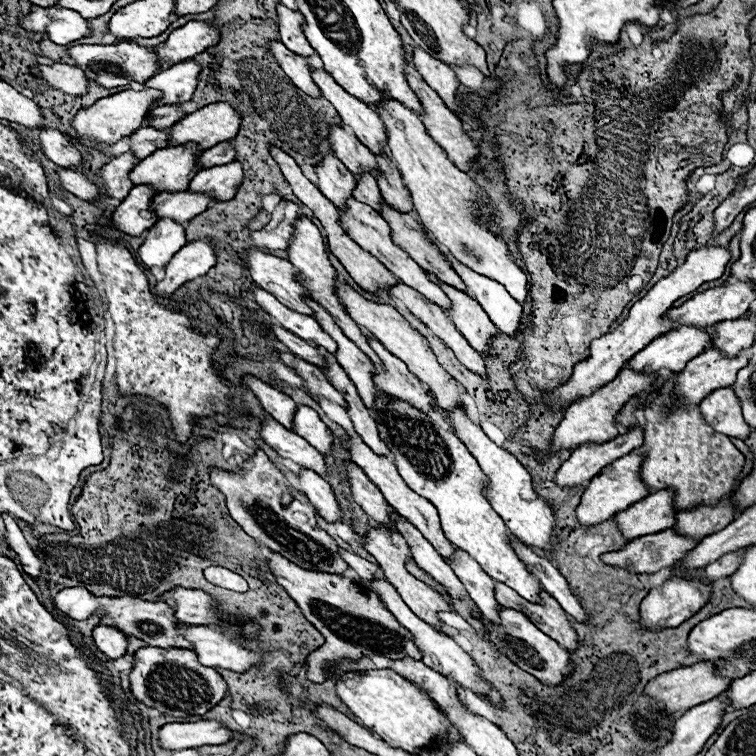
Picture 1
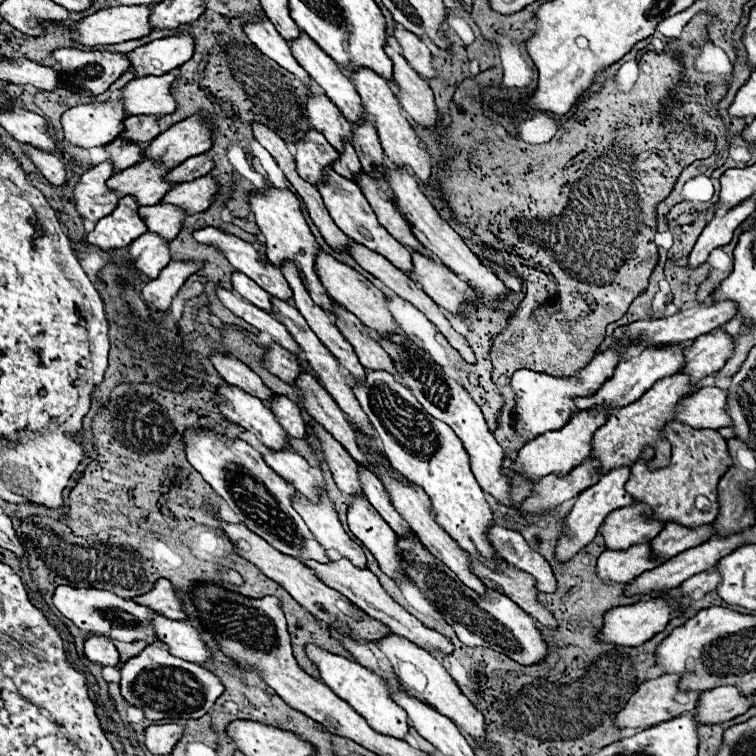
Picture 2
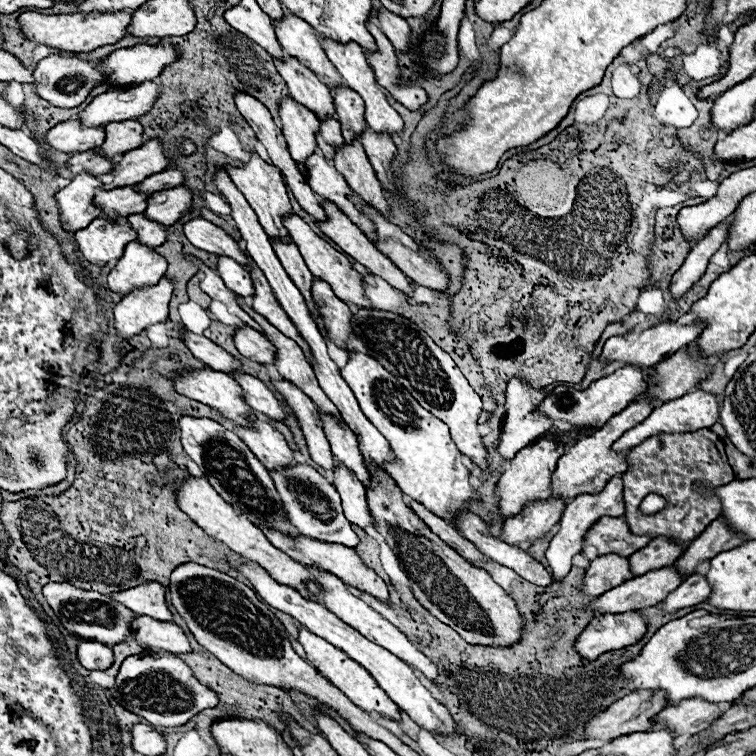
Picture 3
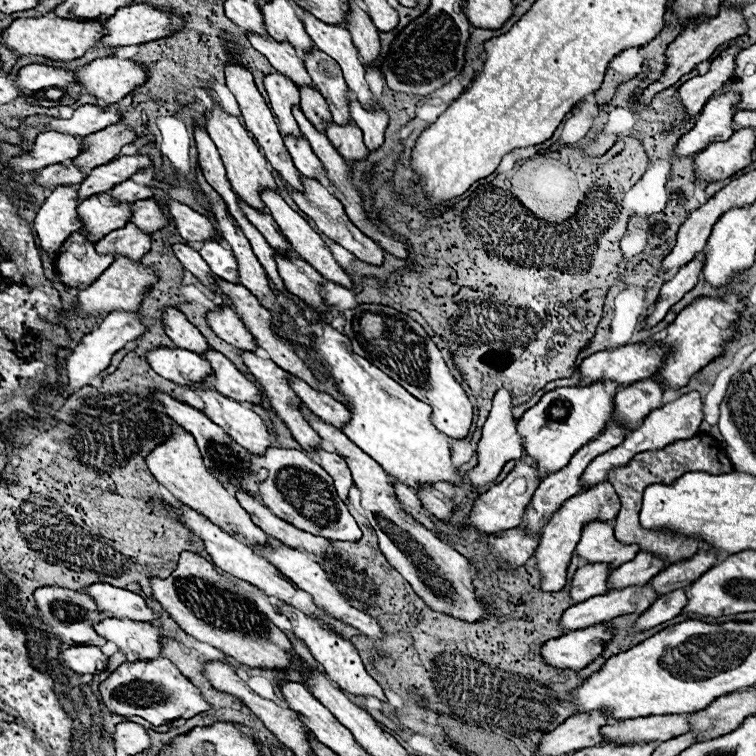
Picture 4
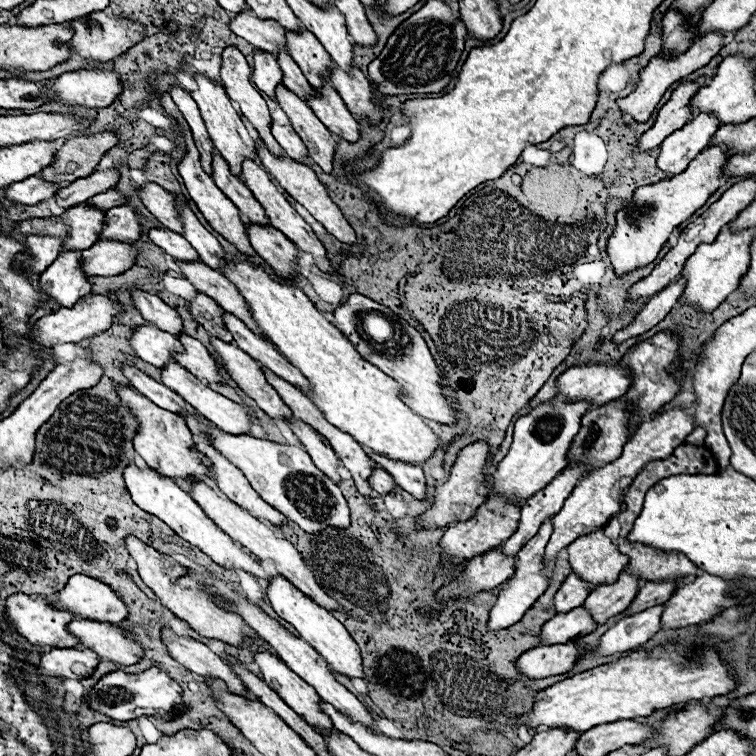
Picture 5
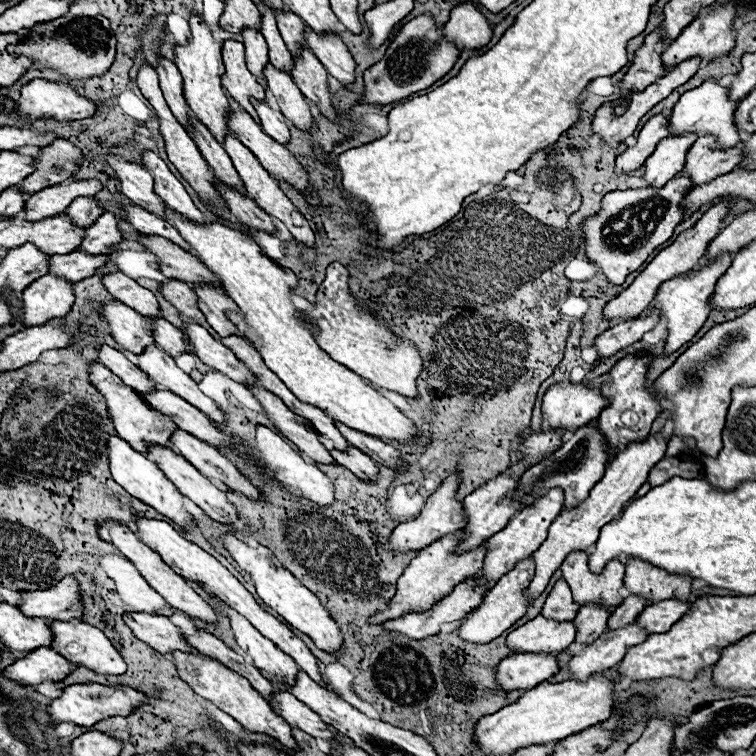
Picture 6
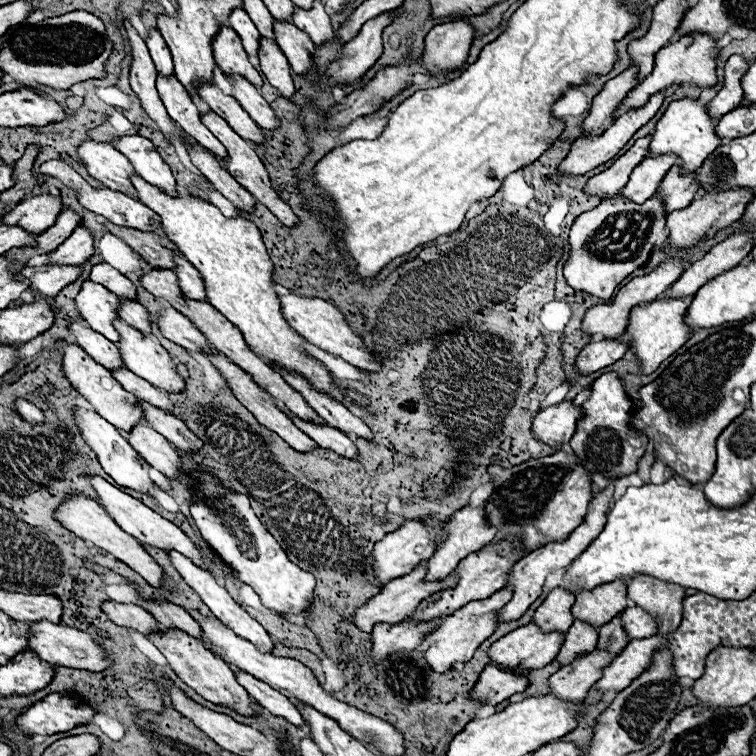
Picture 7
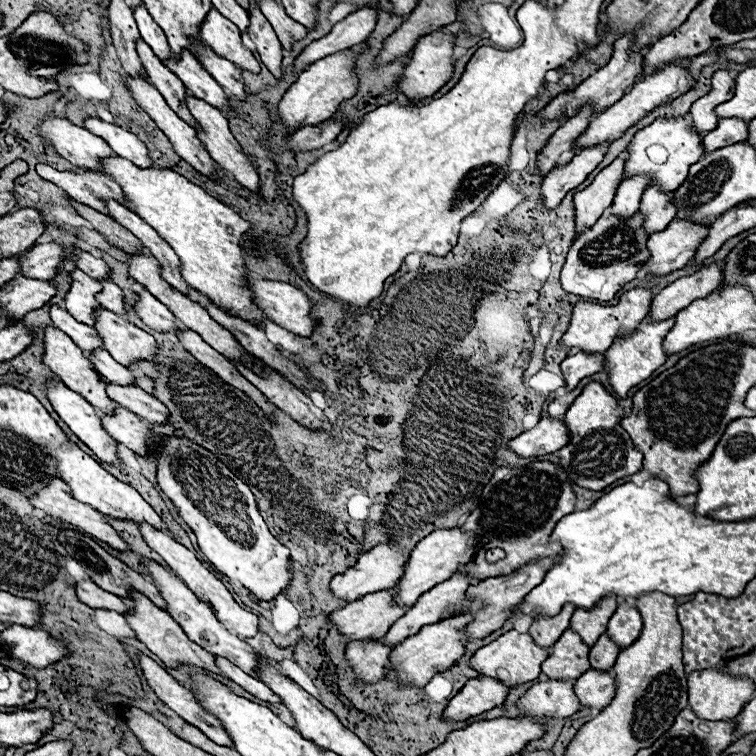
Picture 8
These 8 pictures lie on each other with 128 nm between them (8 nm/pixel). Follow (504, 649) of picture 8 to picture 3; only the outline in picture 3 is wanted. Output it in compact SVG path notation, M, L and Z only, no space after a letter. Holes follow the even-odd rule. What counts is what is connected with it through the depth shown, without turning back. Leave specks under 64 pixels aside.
M672 564L662 570L652 570L650 574L622 582L614 590L608 590L606 594L594 598L588 608L594 612L594 616L622 614L630 610L650 608L662 602L666 594L670 594L670 590L678 588L682 580L684 578L678 572L674 572L674 564Z

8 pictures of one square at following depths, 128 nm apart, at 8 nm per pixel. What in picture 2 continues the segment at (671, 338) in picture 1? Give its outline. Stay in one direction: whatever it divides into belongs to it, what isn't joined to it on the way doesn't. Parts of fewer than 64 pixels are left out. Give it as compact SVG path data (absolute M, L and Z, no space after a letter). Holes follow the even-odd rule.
M670 344L670 346L662 346L662 348L646 348L640 356L620 362L612 374L612 378L608 378L598 392L594 392L592 396L578 396L574 398L574 406L578 410L590 410L594 406L606 406L610 410L618 410L624 408L632 402L636 402L646 390L650 390L650 386L654 386L654 382L678 374L682 368L682 346L686 344Z

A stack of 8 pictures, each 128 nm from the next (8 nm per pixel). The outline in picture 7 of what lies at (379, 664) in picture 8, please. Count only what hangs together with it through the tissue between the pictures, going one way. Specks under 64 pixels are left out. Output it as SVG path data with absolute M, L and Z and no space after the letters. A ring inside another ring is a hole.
M430 620L424 624L414 626L414 622L400 622L400 624L378 624L372 630L372 660L380 664L388 660L392 654L412 652L420 646L424 634L428 634L440 620Z

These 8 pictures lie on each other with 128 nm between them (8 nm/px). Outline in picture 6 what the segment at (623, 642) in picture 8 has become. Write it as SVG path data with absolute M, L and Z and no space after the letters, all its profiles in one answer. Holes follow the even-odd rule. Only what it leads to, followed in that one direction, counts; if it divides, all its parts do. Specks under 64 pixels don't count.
M658 602L646 606L638 618L636 624L646 632L646 634L656 634L656 632L666 632L674 622L678 622L686 610L690 608L690 602Z

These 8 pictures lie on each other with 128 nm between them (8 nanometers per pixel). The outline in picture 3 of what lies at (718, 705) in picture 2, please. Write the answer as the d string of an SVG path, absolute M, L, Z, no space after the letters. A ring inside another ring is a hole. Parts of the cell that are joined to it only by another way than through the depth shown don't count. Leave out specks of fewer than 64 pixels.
M692 698L690 702L682 702L678 706L664 708L658 716L652 718L654 728L666 728L676 736L694 736L714 718L720 718L722 708L718 704L706 702L702 698Z

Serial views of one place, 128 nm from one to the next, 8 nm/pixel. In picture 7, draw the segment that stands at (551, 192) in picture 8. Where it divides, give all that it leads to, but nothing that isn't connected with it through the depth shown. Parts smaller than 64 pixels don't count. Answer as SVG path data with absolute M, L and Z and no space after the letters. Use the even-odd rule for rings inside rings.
M654 94L654 98L650 98L650 102L648 102L642 110L630 110L630 114L618 118L618 120L616 120L606 132L602 132L598 138L586 136L586 138L576 140L576 142L572 144L568 156L566 156L566 158L562 160L562 164L558 166L558 174L560 174L560 176L582 176L582 174L594 170L596 166L608 162L610 158L614 158L614 156L618 154L618 150L634 136L634 132L636 132L642 124L646 124L646 122L656 114L656 110L662 106L662 100L664 100L664 94Z

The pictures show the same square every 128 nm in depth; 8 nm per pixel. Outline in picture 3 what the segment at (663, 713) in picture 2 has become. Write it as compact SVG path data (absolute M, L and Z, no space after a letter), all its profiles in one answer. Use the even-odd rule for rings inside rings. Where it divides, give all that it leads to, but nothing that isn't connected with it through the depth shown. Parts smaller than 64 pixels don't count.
M630 692L622 700L616 700L606 710L594 714L584 724L584 740L608 740L630 732L646 732L652 728L652 718L666 708L662 694Z

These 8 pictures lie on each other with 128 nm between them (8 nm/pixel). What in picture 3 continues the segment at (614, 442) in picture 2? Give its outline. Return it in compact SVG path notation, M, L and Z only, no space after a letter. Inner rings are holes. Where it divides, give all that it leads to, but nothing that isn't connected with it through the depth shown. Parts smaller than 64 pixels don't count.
M638 400L632 402L630 406L626 406L626 410L622 410L622 414L616 414L614 418L610 418L610 422L606 422L606 426L602 426L602 430L596 430L594 434L580 438L574 446L570 446L566 450L566 454L558 460L558 466L552 474L552 492L550 498L564 498L564 500L572 500L576 496L582 494L598 494L604 484L620 474L622 470L626 470L626 454L612 454L610 446L630 428L634 428L638 422L646 420L650 410L656 408L658 402L650 402L650 400Z

